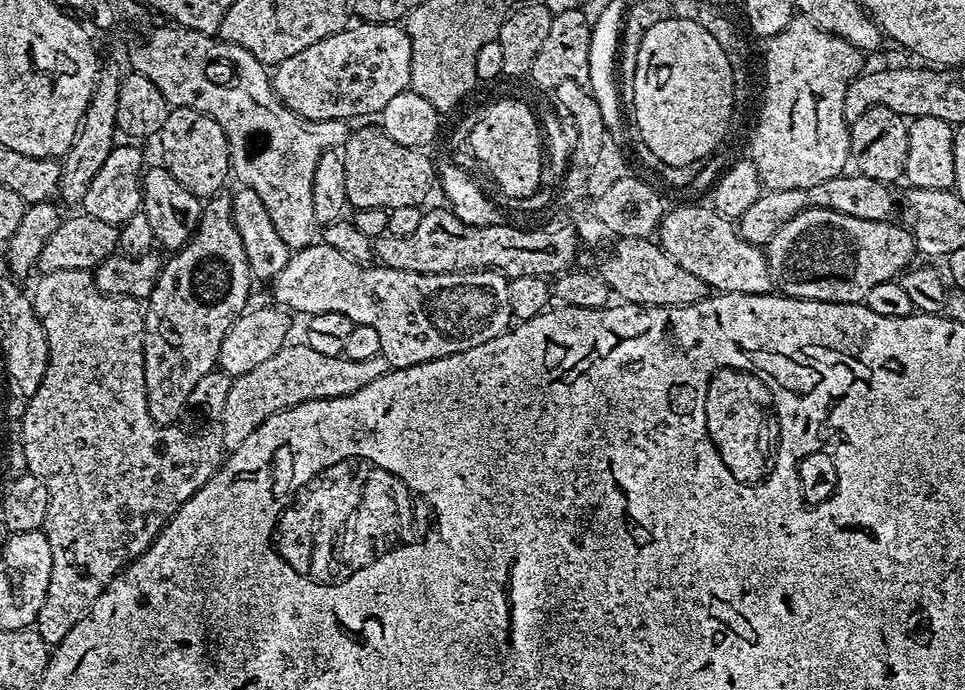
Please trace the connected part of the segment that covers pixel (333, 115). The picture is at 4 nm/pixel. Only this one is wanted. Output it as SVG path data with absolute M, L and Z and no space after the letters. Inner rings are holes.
M356 22L338 34L314 42L306 50L286 58L275 65L271 73L272 90L276 97L299 114L303 120L347 120L352 116L375 117L394 98L394 94L405 91L410 84L412 48L408 44L407 31L399 23L370 24Z

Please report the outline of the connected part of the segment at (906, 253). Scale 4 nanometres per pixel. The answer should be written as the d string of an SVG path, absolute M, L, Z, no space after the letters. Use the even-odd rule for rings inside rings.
M807 208L790 222L786 222L768 240L766 261L768 275L774 278L781 293L786 296L797 296L800 300L821 300L839 304L859 304L864 299L866 290L878 286L887 280L895 281L900 273L913 263L916 252L916 241L911 231L899 223L888 220L862 220L838 214L829 208Z

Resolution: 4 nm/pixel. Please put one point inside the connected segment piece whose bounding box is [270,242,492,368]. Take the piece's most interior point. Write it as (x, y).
(412, 312)

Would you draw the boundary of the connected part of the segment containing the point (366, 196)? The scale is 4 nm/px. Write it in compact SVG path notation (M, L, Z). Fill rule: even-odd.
M379 127L353 129L344 141L340 157L346 196L353 209L419 207L436 184L436 166L419 149L394 143Z

